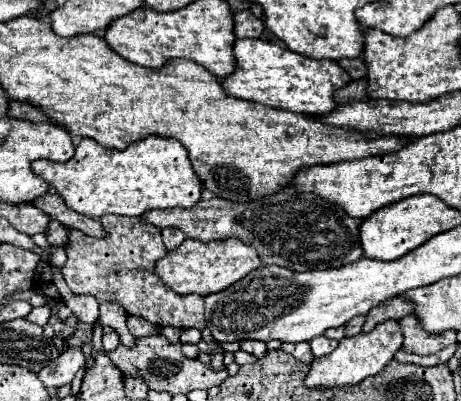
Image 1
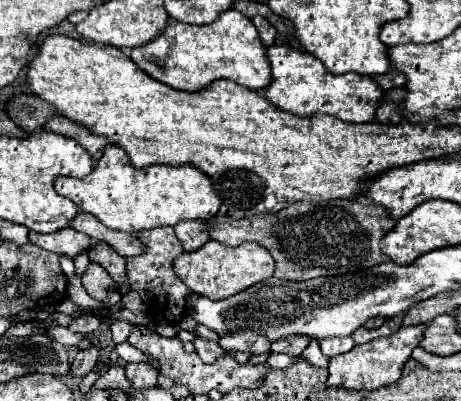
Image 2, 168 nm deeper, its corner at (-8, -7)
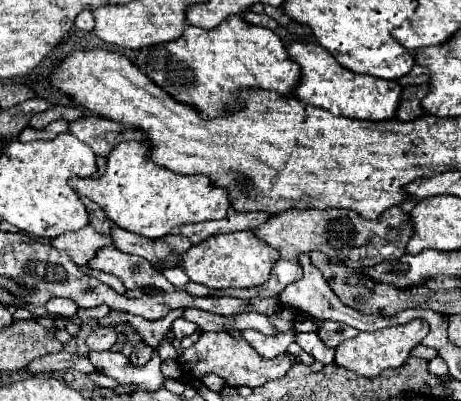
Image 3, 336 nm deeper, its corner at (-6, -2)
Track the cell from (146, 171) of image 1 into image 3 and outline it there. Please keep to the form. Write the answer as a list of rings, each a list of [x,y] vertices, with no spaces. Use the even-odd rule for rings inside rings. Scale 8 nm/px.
[[[120,142],[108,154],[106,172],[100,178],[70,178],[70,186],[88,200],[96,202],[106,216],[120,228],[146,238],[172,234],[180,224],[220,220],[230,206],[228,192],[216,188],[206,176],[176,174],[146,160],[144,142]]]

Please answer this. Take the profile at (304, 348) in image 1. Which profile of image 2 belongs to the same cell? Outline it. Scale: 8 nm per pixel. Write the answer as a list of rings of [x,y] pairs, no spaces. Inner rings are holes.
[[[312,339],[312,341],[308,343],[308,347],[304,349],[302,357],[304,357],[308,363],[312,363],[314,367],[328,367],[328,361],[330,361],[330,359],[320,351],[316,339]]]

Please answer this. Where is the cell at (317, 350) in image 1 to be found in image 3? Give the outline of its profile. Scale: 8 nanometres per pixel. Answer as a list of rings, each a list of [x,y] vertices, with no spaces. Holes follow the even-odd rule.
[[[330,320],[322,322],[320,332],[318,332],[320,340],[322,340],[328,348],[336,348],[340,342],[350,340],[350,338],[354,338],[356,334],[358,334],[358,330],[354,330],[352,326],[346,326],[346,324],[342,324],[342,322],[330,322]]]

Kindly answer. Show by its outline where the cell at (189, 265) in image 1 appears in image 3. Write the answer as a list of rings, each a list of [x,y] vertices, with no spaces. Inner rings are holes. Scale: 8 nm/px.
[[[232,232],[224,236],[210,236],[182,254],[182,268],[192,282],[208,288],[252,288],[262,286],[272,264],[278,260],[278,250],[258,240],[252,232]]]

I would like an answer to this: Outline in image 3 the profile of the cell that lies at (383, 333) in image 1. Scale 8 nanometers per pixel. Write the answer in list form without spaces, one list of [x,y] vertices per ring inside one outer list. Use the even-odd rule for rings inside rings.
[[[412,320],[404,326],[392,326],[376,332],[360,332],[356,338],[346,340],[336,348],[334,362],[346,370],[356,372],[358,376],[374,378],[386,368],[400,368],[410,356],[412,348],[418,346],[426,334],[428,334],[428,322],[424,320]]]

